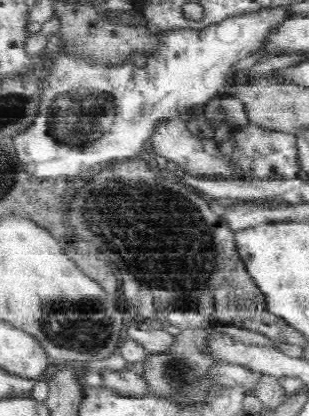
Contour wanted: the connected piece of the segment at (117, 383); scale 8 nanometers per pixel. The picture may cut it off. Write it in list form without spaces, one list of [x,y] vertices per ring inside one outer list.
[[[100,370],[102,384],[109,387],[115,394],[130,397],[142,397],[151,394],[148,382],[133,370]]]

